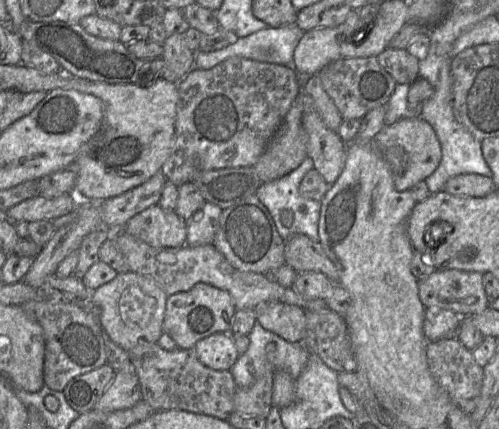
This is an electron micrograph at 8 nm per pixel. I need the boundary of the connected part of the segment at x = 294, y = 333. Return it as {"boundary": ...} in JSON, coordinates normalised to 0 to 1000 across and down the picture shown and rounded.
{"boundary":[[[525,704],[511,718],[515,753],[573,795],[603,797],[611,788],[613,725],[593,711]]]}

